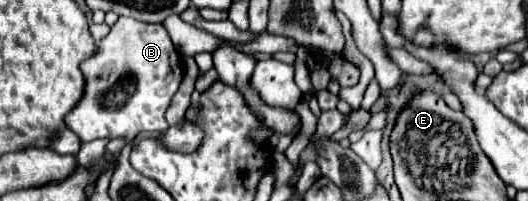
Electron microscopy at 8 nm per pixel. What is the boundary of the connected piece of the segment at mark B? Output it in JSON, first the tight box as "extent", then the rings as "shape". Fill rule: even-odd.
{"extent":[65,17,183,143],"shape":[[[119,17],[117,23],[109,27],[109,33],[99,41],[97,51],[85,59],[79,69],[85,77],[85,89],[79,103],[65,115],[65,127],[77,133],[83,143],[93,139],[125,139],[125,143],[131,143],[139,133],[163,131],[169,127],[165,111],[181,85],[183,67],[181,55],[161,23],[143,23],[133,17]]]}

